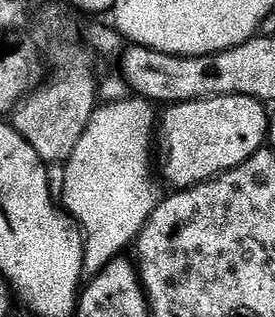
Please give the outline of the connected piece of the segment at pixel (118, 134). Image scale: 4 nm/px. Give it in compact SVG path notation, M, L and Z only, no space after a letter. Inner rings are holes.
M113 73L113 75L107 76L106 79L105 79L105 76L104 76L104 78L102 78L100 80L100 83L99 83L99 95L100 95L100 98L102 100L104 100L104 102L102 102L100 104L100 106L98 106L97 110L93 112L93 116L91 117L91 121L87 121L87 129L83 129L83 137L79 137L79 145L75 145L75 150L73 152L71 152L71 157L68 159L68 161L66 163L63 164L63 166L53 165L53 166L49 167L49 188L51 189L51 193L54 195L54 197L59 197L60 206L63 208L65 214L70 215L73 218L73 220L77 223L77 226L80 227L80 229L81 229L81 235L85 238L85 244L83 245L83 267L82 267L82 269L84 271L84 274L86 276L89 276L89 277L97 275L113 259L122 258L122 256L124 256L126 254L126 252L128 252L128 251L125 251L125 250L127 250L128 247L129 247L129 250L130 250L130 248L132 248L134 246L134 244L136 244L137 234L143 229L143 225L147 225L147 221L151 217L151 213L155 210L156 207L158 207L161 204L161 201L162 201L162 198L163 198L163 190L161 191L162 184L159 182L159 179L158 179L159 184L157 184L157 179L156 179L155 176L153 176L153 159L152 159L151 156L149 156L149 150L151 150L152 147L153 147L153 143L152 143L152 139L153 139L153 111L155 111L155 107L154 107L154 104L150 103L148 99L142 99L140 97L128 97L129 99L121 99L121 98L124 97L124 95L128 96L129 94L130 94L129 86L126 85L124 79L121 78L120 74Z

